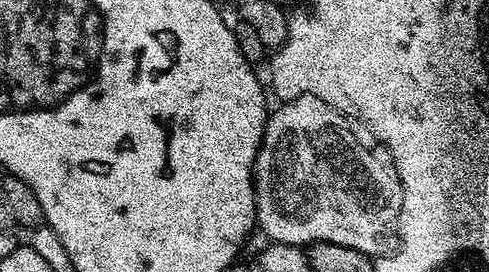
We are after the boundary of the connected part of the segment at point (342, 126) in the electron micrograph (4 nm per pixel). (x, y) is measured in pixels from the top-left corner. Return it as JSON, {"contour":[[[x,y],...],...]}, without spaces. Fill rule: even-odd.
{"contour":[[[302,94],[300,98],[293,98],[279,104],[267,115],[267,127],[261,140],[261,148],[257,152],[255,172],[253,175],[255,184],[255,217],[258,229],[268,234],[271,242],[284,242],[290,246],[306,247],[312,242],[328,242],[329,244],[341,244],[341,248],[357,248],[357,252],[365,252],[372,256],[388,253],[387,241],[394,239],[397,234],[399,217],[401,216],[401,176],[397,176],[397,168],[393,164],[393,156],[384,148],[382,142],[378,142],[360,122],[354,118],[342,114],[340,110],[333,109],[325,100],[317,100],[317,96]]]}

